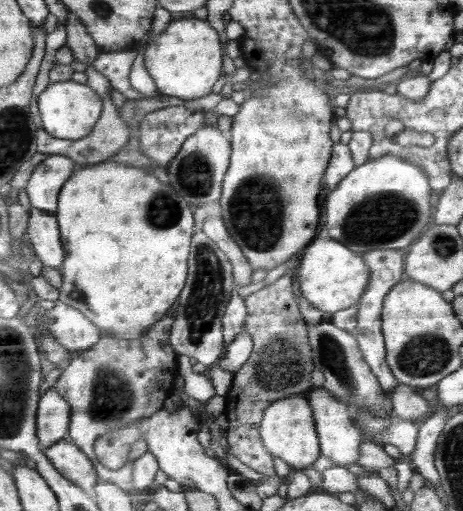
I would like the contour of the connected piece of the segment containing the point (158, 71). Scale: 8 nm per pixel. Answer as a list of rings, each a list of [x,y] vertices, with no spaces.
[[[181,18],[147,45],[146,65],[161,95],[196,100],[213,93],[223,74],[223,39],[208,20]]]

